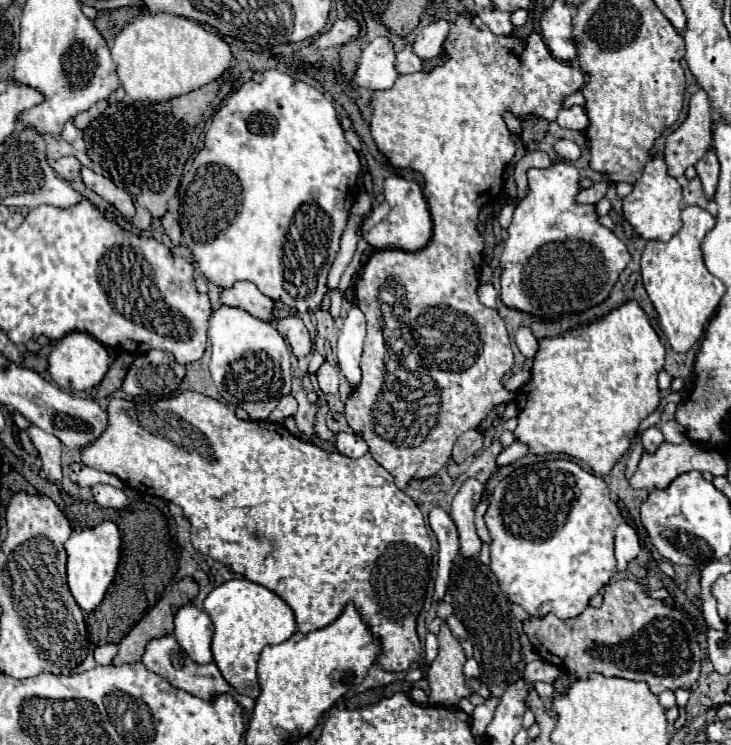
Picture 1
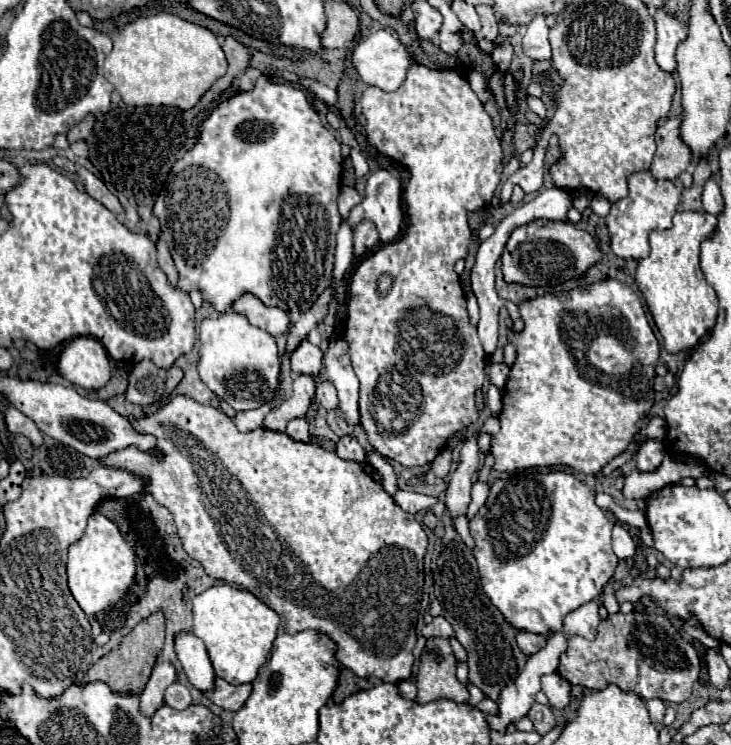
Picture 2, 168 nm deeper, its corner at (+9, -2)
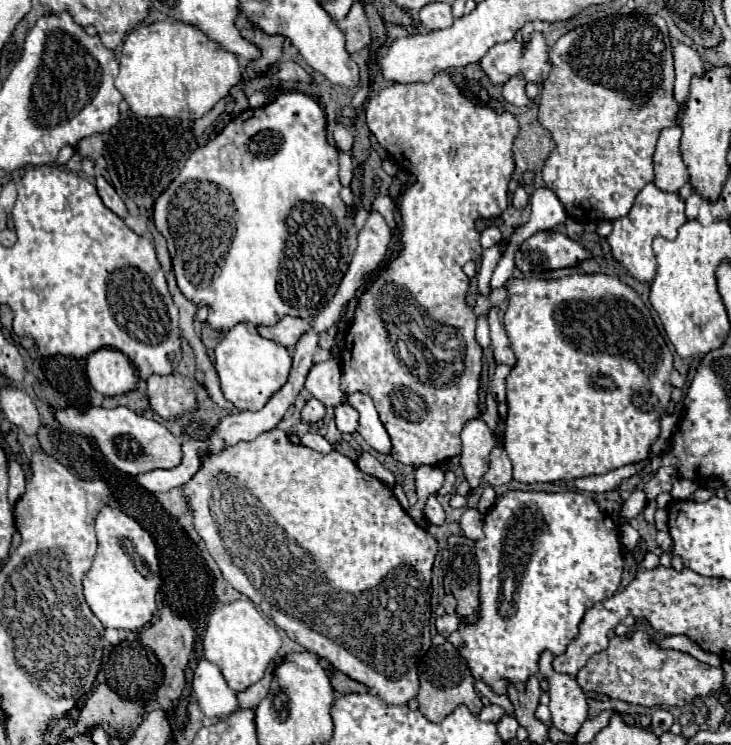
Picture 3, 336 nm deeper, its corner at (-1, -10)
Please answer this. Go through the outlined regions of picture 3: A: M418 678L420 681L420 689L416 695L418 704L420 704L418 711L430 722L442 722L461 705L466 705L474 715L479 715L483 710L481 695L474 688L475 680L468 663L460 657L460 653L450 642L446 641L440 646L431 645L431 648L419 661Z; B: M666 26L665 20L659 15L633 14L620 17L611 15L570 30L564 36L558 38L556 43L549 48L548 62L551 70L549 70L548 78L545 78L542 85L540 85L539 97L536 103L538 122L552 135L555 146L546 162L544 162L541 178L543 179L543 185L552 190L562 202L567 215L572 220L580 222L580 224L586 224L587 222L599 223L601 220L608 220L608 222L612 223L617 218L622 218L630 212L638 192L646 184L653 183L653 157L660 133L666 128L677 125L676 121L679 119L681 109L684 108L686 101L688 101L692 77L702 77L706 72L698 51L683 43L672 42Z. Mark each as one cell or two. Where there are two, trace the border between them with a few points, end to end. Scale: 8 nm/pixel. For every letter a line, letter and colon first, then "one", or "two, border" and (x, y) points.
A: one
B: two, border (673, 42), (674, 80), (672, 92), (675, 102), (681, 108)

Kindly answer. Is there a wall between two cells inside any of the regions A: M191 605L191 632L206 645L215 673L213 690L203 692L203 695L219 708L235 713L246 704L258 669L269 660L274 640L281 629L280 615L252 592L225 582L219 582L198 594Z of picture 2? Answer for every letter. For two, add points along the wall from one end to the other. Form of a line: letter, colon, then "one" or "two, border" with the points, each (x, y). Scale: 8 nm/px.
A: two, border (215, 677), (222, 677), (232, 685), (250, 683)

